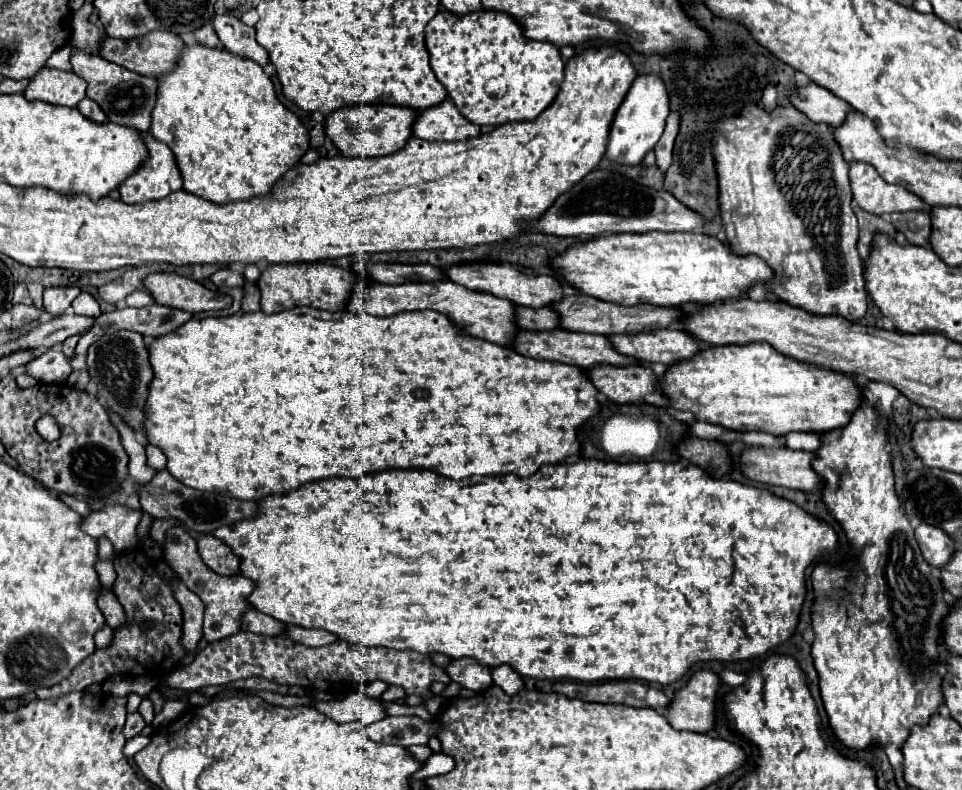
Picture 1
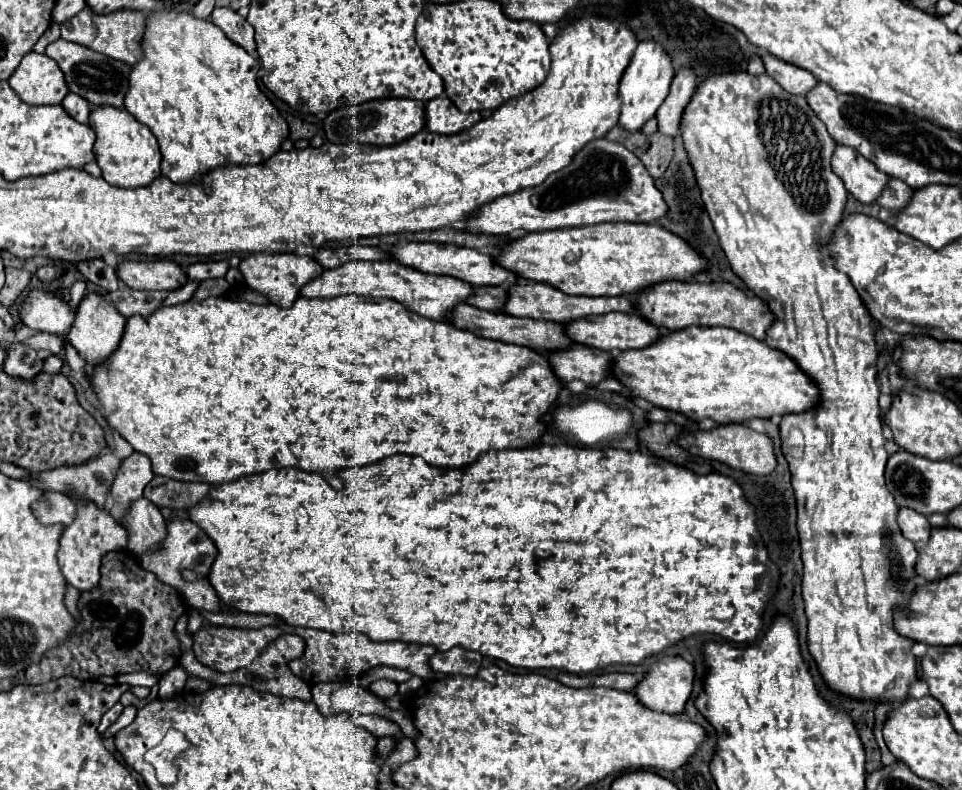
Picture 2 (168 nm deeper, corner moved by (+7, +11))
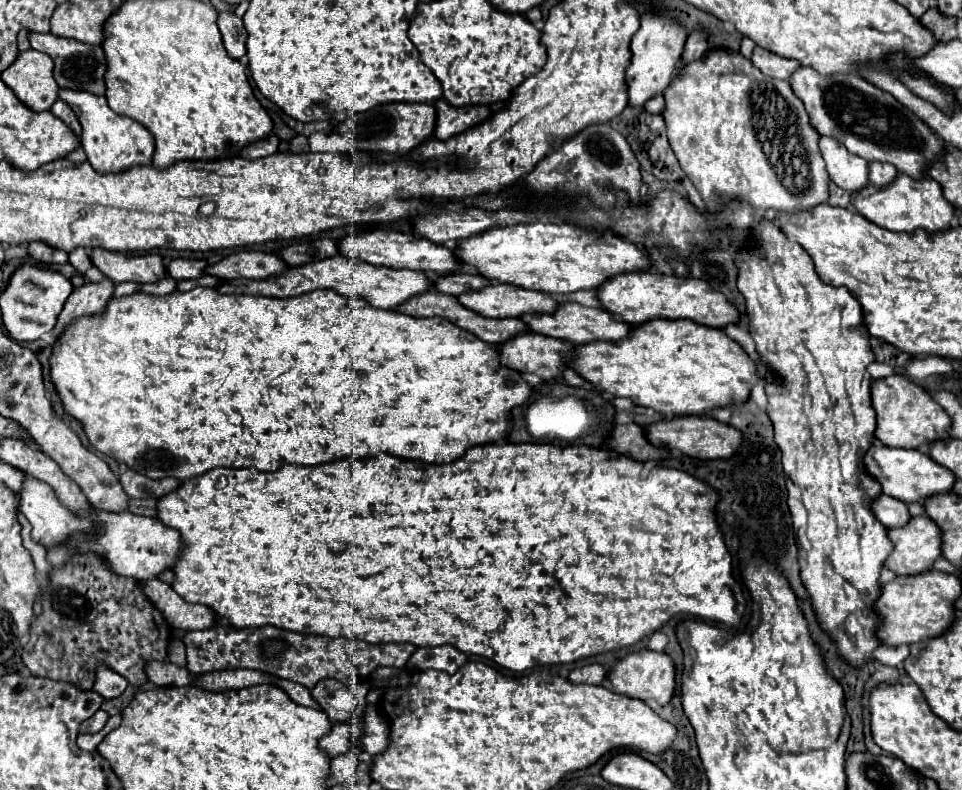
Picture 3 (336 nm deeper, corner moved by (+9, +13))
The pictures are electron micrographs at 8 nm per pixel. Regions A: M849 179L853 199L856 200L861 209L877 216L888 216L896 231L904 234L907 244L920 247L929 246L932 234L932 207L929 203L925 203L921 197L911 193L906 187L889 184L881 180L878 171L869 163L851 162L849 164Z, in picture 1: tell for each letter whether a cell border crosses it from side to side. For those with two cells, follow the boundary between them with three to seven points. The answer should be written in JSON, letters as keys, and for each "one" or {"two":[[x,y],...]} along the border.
{"A":{"two":[[930,214],[921,210],[908,210],[892,212],[887,215]]}}

